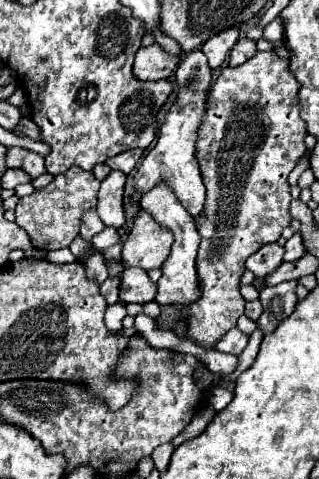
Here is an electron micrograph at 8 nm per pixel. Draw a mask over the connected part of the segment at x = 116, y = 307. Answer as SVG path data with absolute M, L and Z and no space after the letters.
M118 300L116 304L110 304L110 306L106 308L106 316L104 316L108 330L112 330L112 332L122 330L122 318L124 318L124 316L126 316L126 302Z

